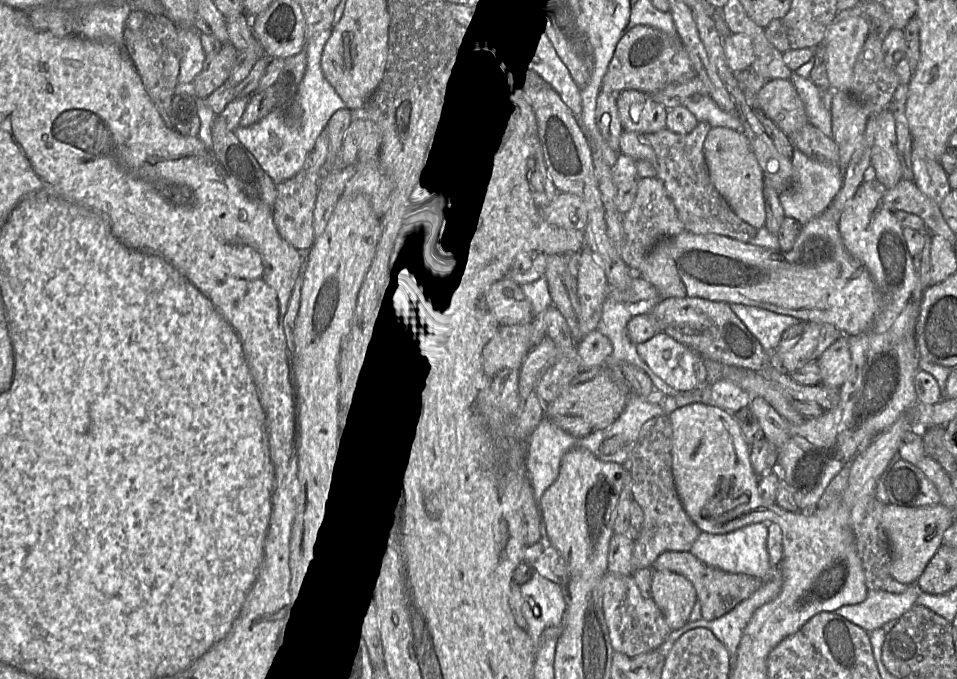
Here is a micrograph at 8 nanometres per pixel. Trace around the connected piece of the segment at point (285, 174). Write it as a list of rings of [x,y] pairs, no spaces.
[[[328,29],[308,40],[307,68],[299,86],[298,101],[292,107],[274,108],[257,123],[247,127],[239,125],[234,130],[241,144],[250,151],[275,185],[294,177],[303,170],[308,154],[314,148],[316,139],[326,128],[332,115],[346,107],[325,78],[321,68],[323,50],[331,35],[332,29]]]

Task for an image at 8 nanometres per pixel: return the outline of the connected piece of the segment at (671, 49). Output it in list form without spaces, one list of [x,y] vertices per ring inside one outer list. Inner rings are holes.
[[[638,25],[627,30],[617,42],[602,78],[601,89],[611,93],[634,89],[652,94],[677,80],[695,76],[689,56],[677,35],[668,35],[650,26]]]

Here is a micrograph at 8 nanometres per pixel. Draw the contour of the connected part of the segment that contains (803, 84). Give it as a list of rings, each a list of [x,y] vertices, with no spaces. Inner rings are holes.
[[[794,72],[789,80],[804,104],[809,122],[828,137],[832,137],[832,118],[830,112],[832,90],[822,91],[810,78],[803,78]]]

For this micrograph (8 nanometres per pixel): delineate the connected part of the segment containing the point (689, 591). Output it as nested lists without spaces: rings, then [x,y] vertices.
[[[653,570],[651,598],[671,630],[681,629],[688,622],[697,600],[693,584],[684,576],[668,570]]]

